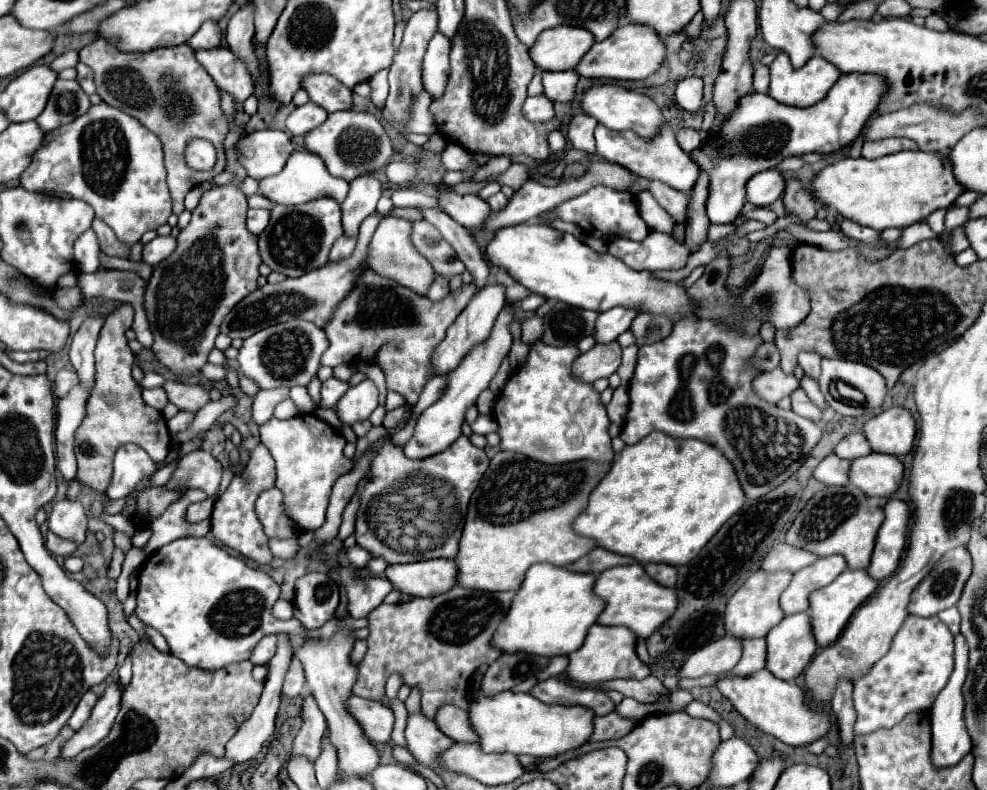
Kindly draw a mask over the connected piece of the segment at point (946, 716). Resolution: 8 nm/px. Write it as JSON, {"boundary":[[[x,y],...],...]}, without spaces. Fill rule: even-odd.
{"boundary":[[[959,633],[955,635],[955,669],[949,677],[949,683],[939,691],[933,707],[931,707],[931,729],[933,729],[933,743],[931,743],[931,763],[935,767],[951,767],[957,765],[969,751],[971,751],[971,737],[967,733],[967,727],[963,723],[963,695],[961,687],[967,677],[967,641]]]}

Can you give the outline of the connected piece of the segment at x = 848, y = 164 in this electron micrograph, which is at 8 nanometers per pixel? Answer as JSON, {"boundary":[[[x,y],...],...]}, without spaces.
{"boundary":[[[897,151],[871,161],[847,157],[819,171],[811,187],[817,203],[875,231],[925,221],[933,211],[951,207],[961,193],[965,187],[955,179],[951,159],[931,151]]]}

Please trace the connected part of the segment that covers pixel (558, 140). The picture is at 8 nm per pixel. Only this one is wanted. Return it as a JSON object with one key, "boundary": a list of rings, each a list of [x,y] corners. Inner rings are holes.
{"boundary":[[[559,130],[553,131],[549,134],[548,143],[553,153],[564,151],[567,145],[565,137]]]}

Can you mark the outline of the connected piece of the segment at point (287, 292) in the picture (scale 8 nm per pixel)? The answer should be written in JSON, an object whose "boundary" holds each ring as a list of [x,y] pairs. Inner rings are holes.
{"boundary":[[[375,215],[367,217],[361,223],[359,243],[357,243],[355,251],[351,253],[351,257],[341,259],[341,261],[329,261],[323,267],[313,269],[307,275],[301,275],[295,279],[287,277],[281,283],[275,283],[275,285],[265,283],[263,287],[257,287],[253,293],[249,293],[245,299],[241,299],[233,307],[233,311],[227,315],[227,319],[221,325],[221,333],[229,335],[231,339],[235,339],[235,337],[247,339],[255,331],[261,331],[263,327],[269,327],[275,323],[283,323],[287,319],[305,319],[323,329],[331,321],[339,303],[351,293],[351,289],[355,289],[357,279],[361,277],[363,269],[367,267],[367,251],[369,251],[373,231],[377,229],[377,223],[379,223],[379,219]]]}

